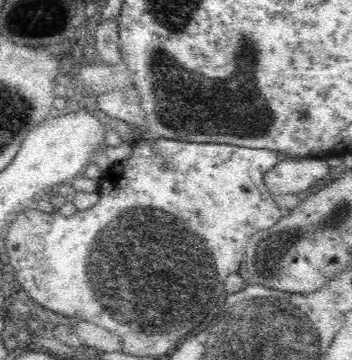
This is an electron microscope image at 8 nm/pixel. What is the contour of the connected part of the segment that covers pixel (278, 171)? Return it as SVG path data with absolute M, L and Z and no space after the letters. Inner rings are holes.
M327 157L287 158L277 162L263 176L267 190L273 196L306 192L329 173Z

